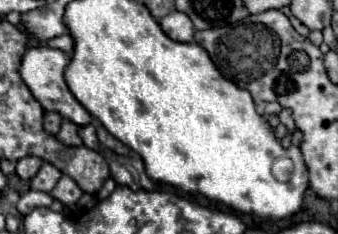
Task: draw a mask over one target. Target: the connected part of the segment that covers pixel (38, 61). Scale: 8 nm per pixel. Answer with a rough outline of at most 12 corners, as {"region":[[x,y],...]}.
{"region":[[48,46],[24,52],[18,70],[46,112],[74,124],[90,112],[64,82],[70,56]]}

